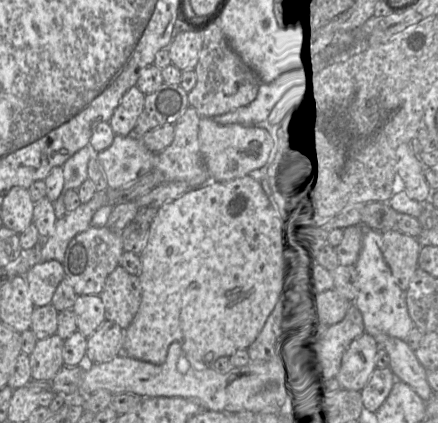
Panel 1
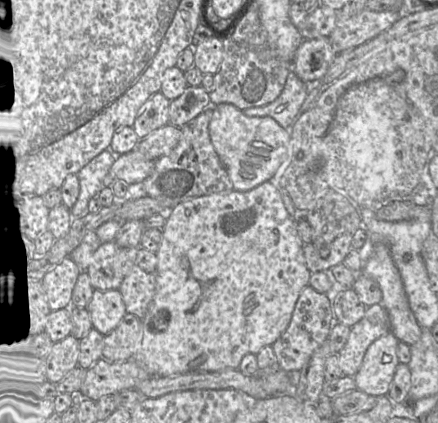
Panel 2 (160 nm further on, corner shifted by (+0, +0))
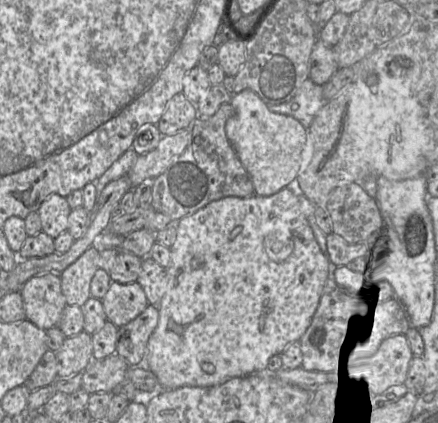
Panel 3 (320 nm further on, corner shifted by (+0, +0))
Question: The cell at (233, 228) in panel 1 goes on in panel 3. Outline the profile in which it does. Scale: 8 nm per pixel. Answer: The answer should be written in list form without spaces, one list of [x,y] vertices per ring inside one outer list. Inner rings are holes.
[[[287,187],[270,196],[253,195],[246,198],[229,196],[212,201],[177,221],[177,237],[170,247],[171,260],[166,268],[167,289],[157,306],[159,322],[149,338],[143,364],[155,374],[162,388],[215,386],[235,377],[243,377],[265,370],[272,356],[280,354],[288,344],[299,341],[305,333],[317,310],[324,285],[333,266],[315,239],[309,221],[302,211],[300,195],[297,189]]]

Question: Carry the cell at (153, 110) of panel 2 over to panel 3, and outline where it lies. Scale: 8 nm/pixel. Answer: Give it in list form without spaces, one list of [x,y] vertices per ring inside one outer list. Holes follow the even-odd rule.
[[[181,93],[169,100],[157,127],[163,136],[172,135],[190,127],[198,117],[196,104]]]

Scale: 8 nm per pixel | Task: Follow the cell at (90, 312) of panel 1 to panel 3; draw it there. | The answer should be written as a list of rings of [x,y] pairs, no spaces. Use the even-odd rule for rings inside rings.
[[[112,281],[102,304],[107,321],[117,327],[128,324],[149,306],[143,288],[137,282],[122,284]]]

